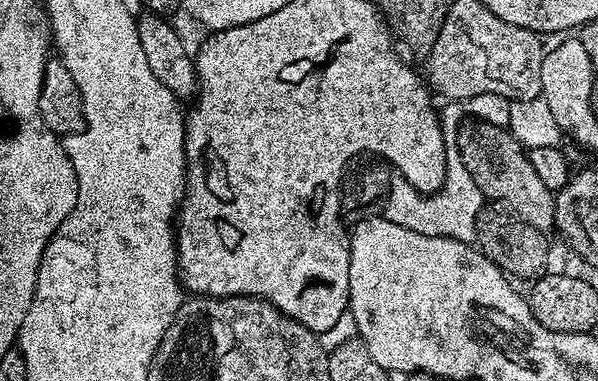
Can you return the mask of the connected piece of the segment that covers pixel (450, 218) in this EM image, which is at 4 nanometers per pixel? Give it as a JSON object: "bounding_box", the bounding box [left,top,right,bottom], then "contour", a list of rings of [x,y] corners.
{"bounding_box":[383,94,512,243],"contour":[[[479,94],[473,98],[446,101],[440,107],[440,124],[443,130],[446,154],[446,176],[441,188],[433,193],[418,191],[407,179],[400,175],[394,175],[389,182],[387,199],[389,203],[383,209],[383,215],[387,221],[405,225],[407,229],[416,230],[426,236],[453,237],[457,241],[474,243],[476,236],[477,214],[483,208],[485,197],[480,192],[477,182],[461,161],[458,131],[462,128],[465,114],[476,114],[478,121],[499,127],[508,127],[511,116],[512,101],[499,94]]]}

